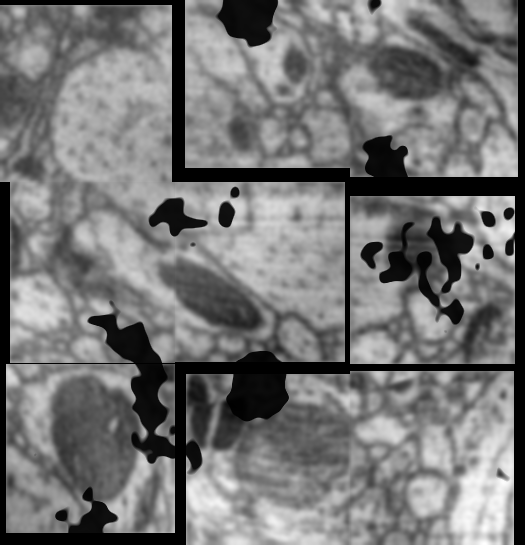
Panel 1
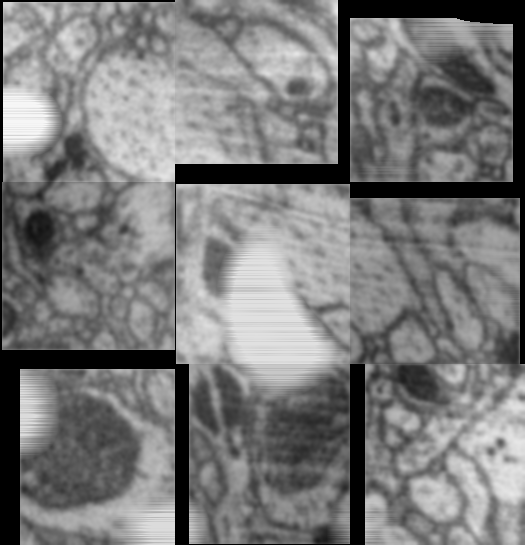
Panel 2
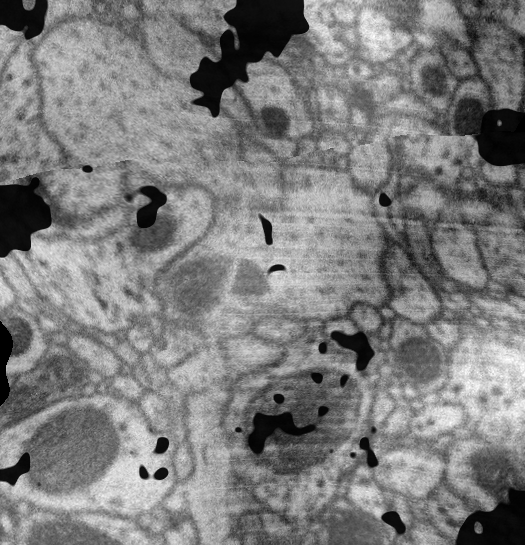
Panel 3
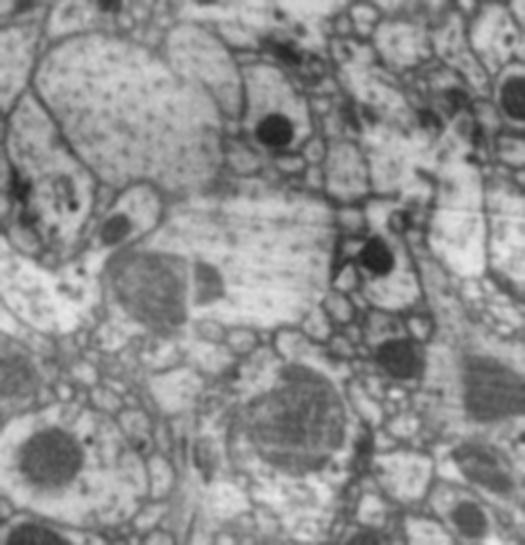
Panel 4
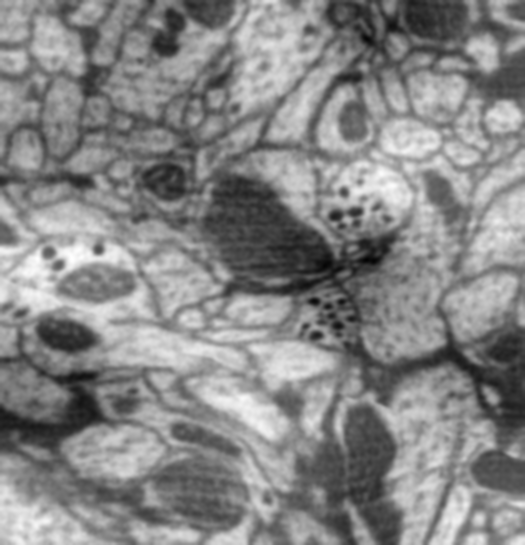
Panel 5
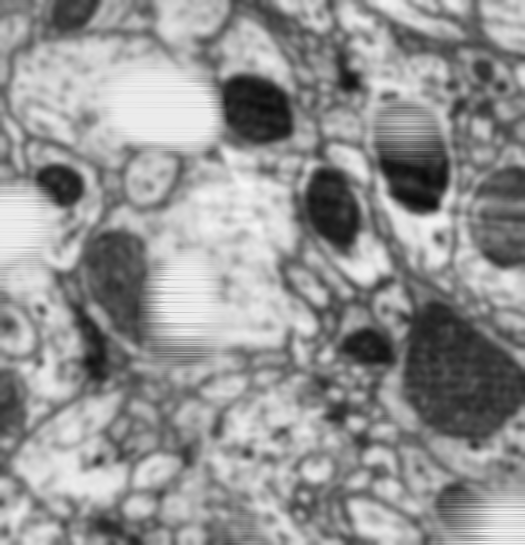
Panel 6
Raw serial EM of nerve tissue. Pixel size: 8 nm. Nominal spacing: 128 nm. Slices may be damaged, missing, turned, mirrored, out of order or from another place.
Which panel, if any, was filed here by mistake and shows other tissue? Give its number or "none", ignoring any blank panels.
5

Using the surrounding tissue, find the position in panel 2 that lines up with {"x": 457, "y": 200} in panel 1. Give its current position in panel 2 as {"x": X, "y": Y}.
{"x": 493, "y": 202}

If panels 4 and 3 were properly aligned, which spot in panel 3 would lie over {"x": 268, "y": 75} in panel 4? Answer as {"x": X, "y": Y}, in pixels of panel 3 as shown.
{"x": 255, "y": 68}

